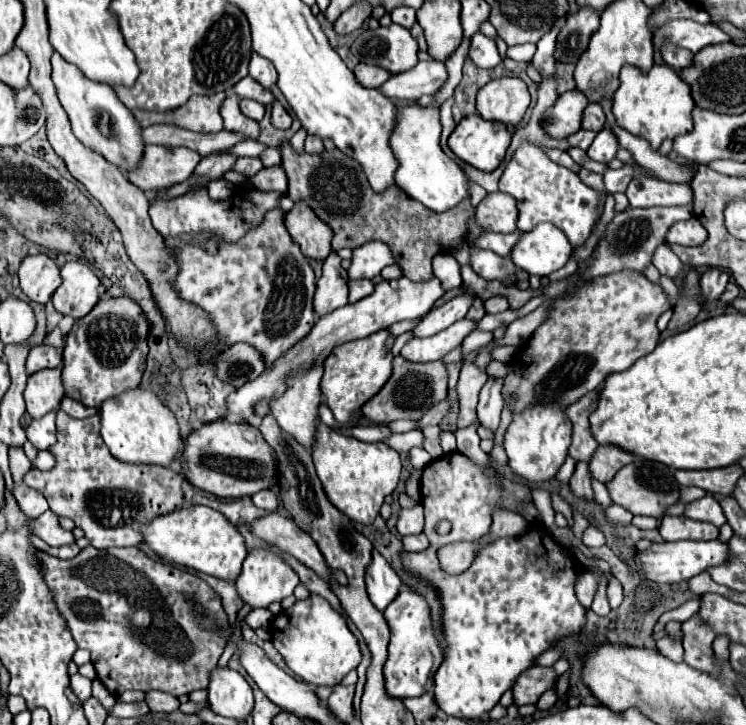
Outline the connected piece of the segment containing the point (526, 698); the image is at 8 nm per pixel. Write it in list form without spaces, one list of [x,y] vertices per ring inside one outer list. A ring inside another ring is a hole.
[[[533,665],[529,667],[523,677],[517,679],[515,687],[513,687],[513,695],[515,695],[515,705],[529,705],[529,703],[537,703],[537,699],[553,687],[557,679],[557,673],[553,671],[553,667],[541,667],[541,665]]]

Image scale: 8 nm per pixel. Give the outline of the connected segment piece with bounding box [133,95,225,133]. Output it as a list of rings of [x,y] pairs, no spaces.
[[[195,95],[183,107],[169,113],[133,111],[133,115],[141,123],[141,127],[149,127],[153,123],[173,123],[197,133],[217,133],[223,129],[223,119],[219,115],[219,103],[223,99],[225,95],[211,95],[211,97]]]

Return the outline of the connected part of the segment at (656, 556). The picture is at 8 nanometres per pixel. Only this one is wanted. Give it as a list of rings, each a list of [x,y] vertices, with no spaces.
[[[675,541],[675,543],[655,543],[647,551],[639,553],[639,565],[645,571],[645,577],[657,585],[677,585],[681,581],[689,581],[691,577],[707,571],[707,567],[715,567],[725,563],[729,555],[729,545],[715,541]]]

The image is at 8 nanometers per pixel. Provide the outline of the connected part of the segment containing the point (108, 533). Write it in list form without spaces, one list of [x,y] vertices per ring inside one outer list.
[[[57,411],[57,443],[49,449],[55,457],[55,467],[51,471],[39,471],[39,469],[31,469],[27,475],[25,475],[25,483],[39,491],[47,503],[49,503],[49,509],[57,515],[57,517],[69,517],[75,521],[77,527],[81,527],[85,531],[85,537],[91,539],[91,545],[95,545],[97,549],[109,549],[109,547],[137,547],[143,543],[143,535],[141,535],[141,527],[143,525],[149,525],[157,515],[167,515],[167,513],[173,513],[177,509],[183,507],[183,491],[181,491],[181,483],[183,483],[183,477],[179,473],[175,473],[171,467],[149,467],[149,465],[131,465],[131,463],[123,463],[119,459],[115,459],[109,451],[107,451],[107,445],[103,443],[101,435],[99,435],[99,415],[93,415],[93,417],[87,417],[87,419],[73,419],[69,417],[67,413],[63,411]]]

